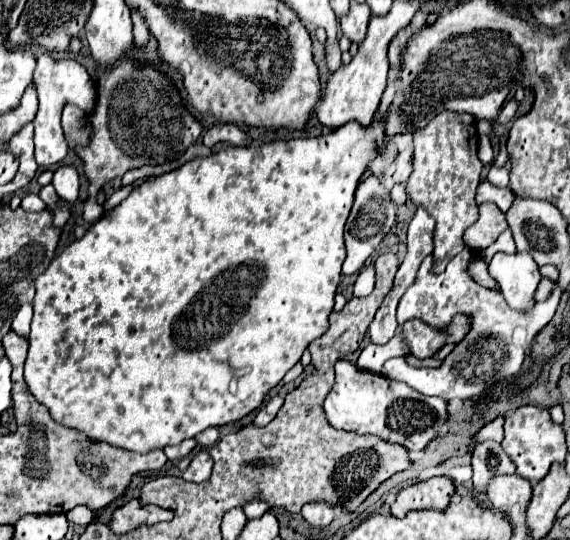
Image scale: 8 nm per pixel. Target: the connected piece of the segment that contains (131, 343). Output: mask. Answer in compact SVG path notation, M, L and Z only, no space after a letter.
M372 121L370 129L362 129L358 123L346 123L330 135L272 141L250 147L226 147L210 157L194 157L182 167L160 177L152 177L132 189L132 193L118 207L104 213L82 239L72 241L58 257L52 259L48 269L36 277L34 317L24 371L30 393L50 411L56 423L82 431L90 439L136 453L176 445L184 439L196 437L208 427L222 427L258 409L266 393L276 387L286 371L300 361L310 341L320 337L328 327L334 293L340 283L340 269L346 259L342 239L344 223L350 213L358 181L368 163L378 155L376 137L384 135L382 125L384 123L380 121Z

